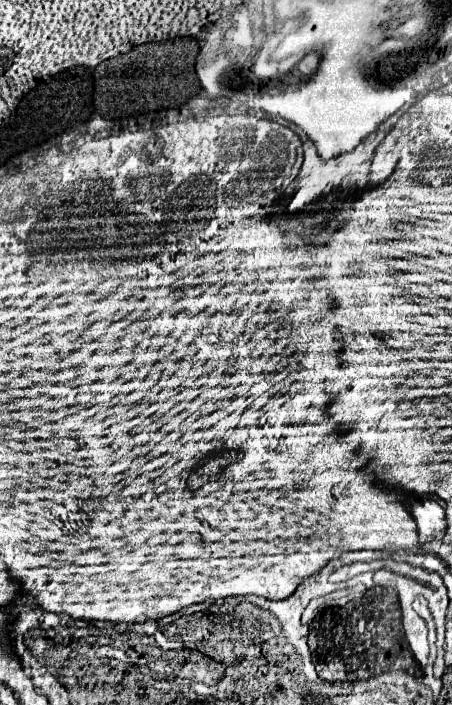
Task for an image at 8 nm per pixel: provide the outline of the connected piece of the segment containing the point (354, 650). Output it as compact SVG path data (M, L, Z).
M374 587L364 595L344 591L318 599L318 613L310 623L308 647L316 673L324 681L358 681L384 671L406 671L422 675L420 665L412 659L400 623L398 593L390 587Z

